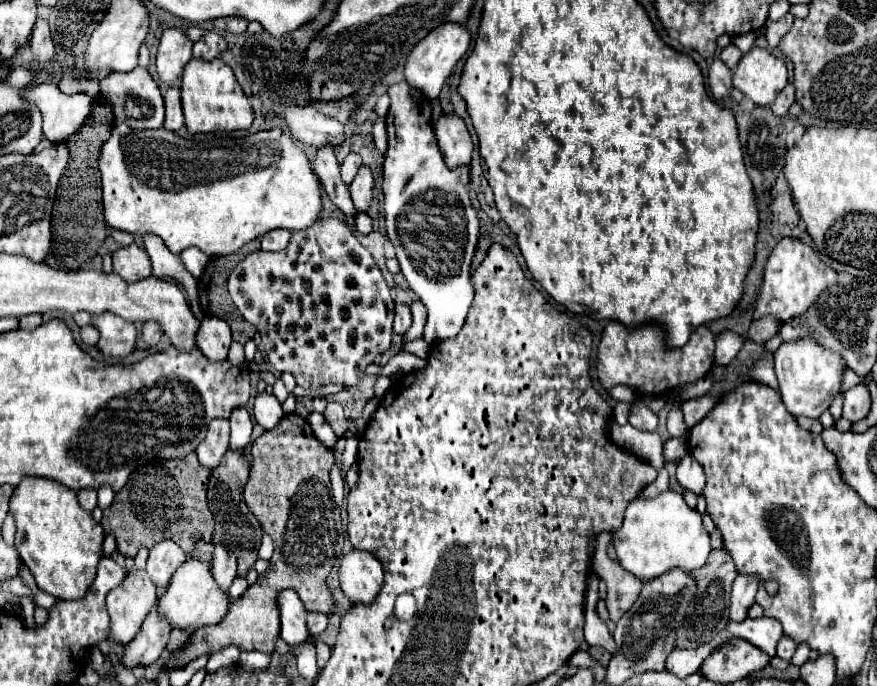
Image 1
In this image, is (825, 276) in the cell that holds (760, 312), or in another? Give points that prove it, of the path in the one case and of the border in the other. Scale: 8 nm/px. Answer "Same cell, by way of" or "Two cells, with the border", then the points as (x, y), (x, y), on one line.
Same cell, by way of (788, 311), (808, 299)

